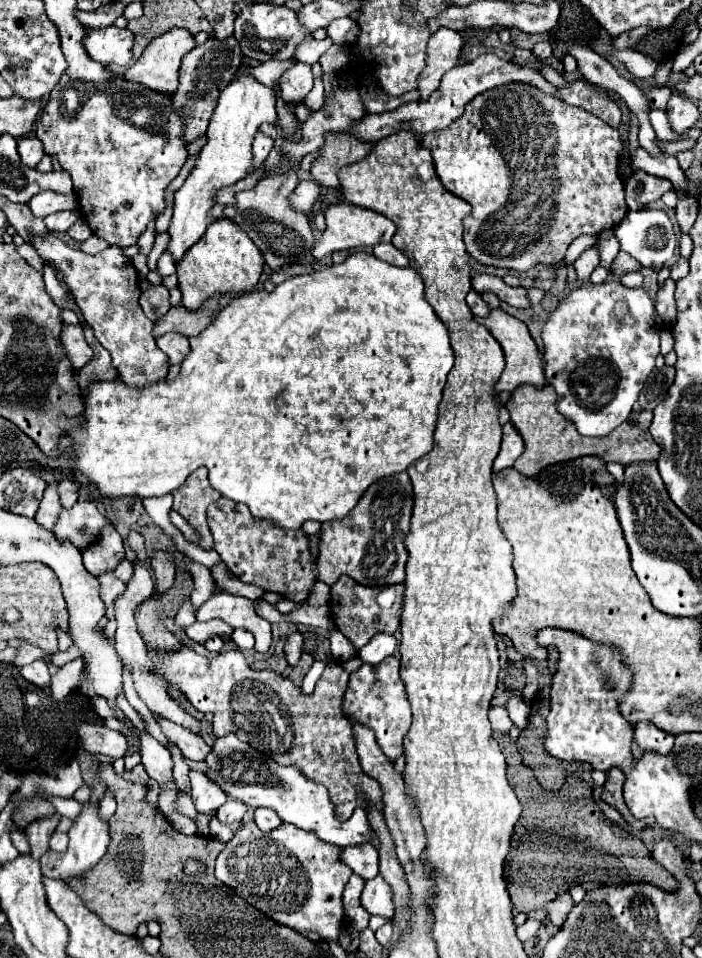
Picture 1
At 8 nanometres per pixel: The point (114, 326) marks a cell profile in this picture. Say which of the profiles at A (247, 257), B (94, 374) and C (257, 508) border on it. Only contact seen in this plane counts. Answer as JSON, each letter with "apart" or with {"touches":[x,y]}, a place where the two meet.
{"A":"apart","B":{"touches":[102,346]},"C":{"touches":[139,388]}}

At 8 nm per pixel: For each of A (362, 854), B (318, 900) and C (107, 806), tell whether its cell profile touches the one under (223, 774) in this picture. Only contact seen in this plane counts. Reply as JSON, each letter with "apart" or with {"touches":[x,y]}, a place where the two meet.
{"A":{"touches":[355,845]},"B":{"touches":[313,833]},"C":"apart"}

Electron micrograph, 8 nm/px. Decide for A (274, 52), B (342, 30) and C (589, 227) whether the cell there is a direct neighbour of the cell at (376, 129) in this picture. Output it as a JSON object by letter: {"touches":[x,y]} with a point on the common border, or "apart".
{"A":"apart","B":"apart","C":{"touches":[490,89]}}

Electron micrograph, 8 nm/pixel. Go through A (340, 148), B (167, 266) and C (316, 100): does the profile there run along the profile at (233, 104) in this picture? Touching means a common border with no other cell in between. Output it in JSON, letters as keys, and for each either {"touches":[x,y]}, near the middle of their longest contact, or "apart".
{"A":"apart","B":{"touches":[172,256]},"C":"apart"}

